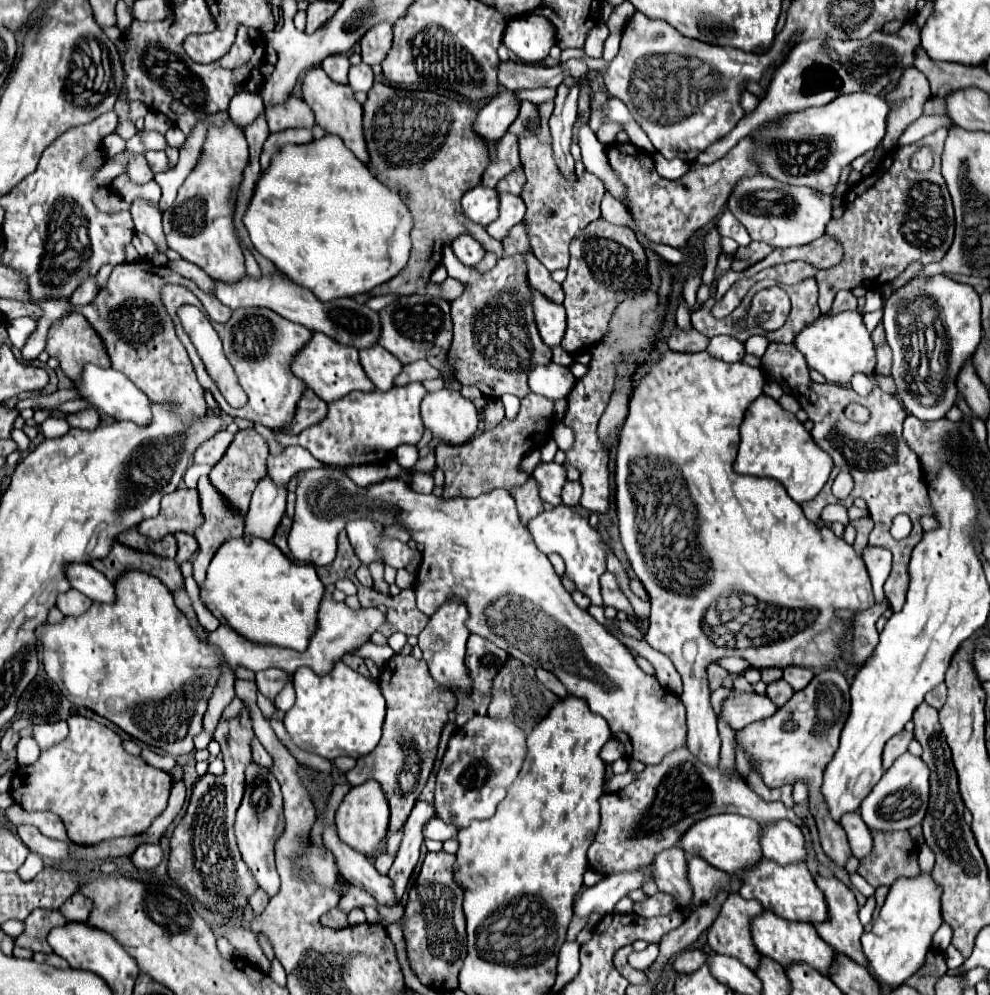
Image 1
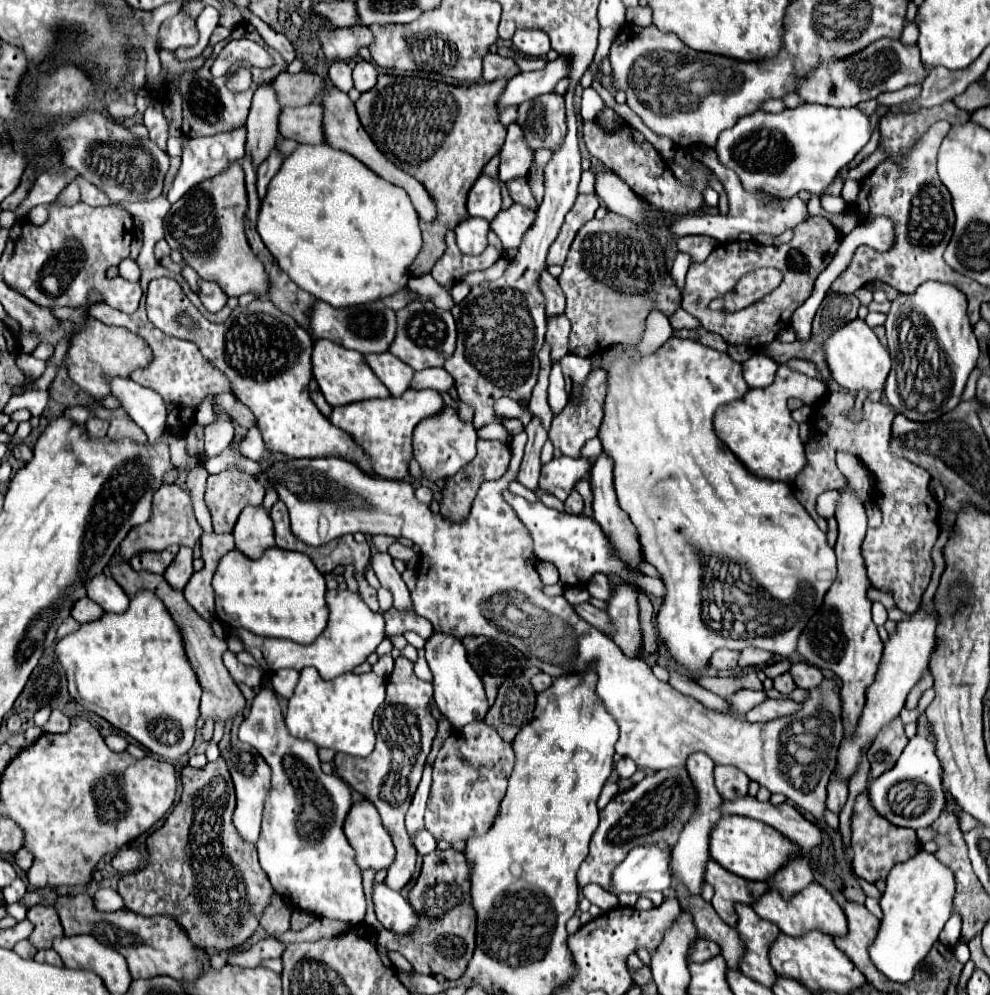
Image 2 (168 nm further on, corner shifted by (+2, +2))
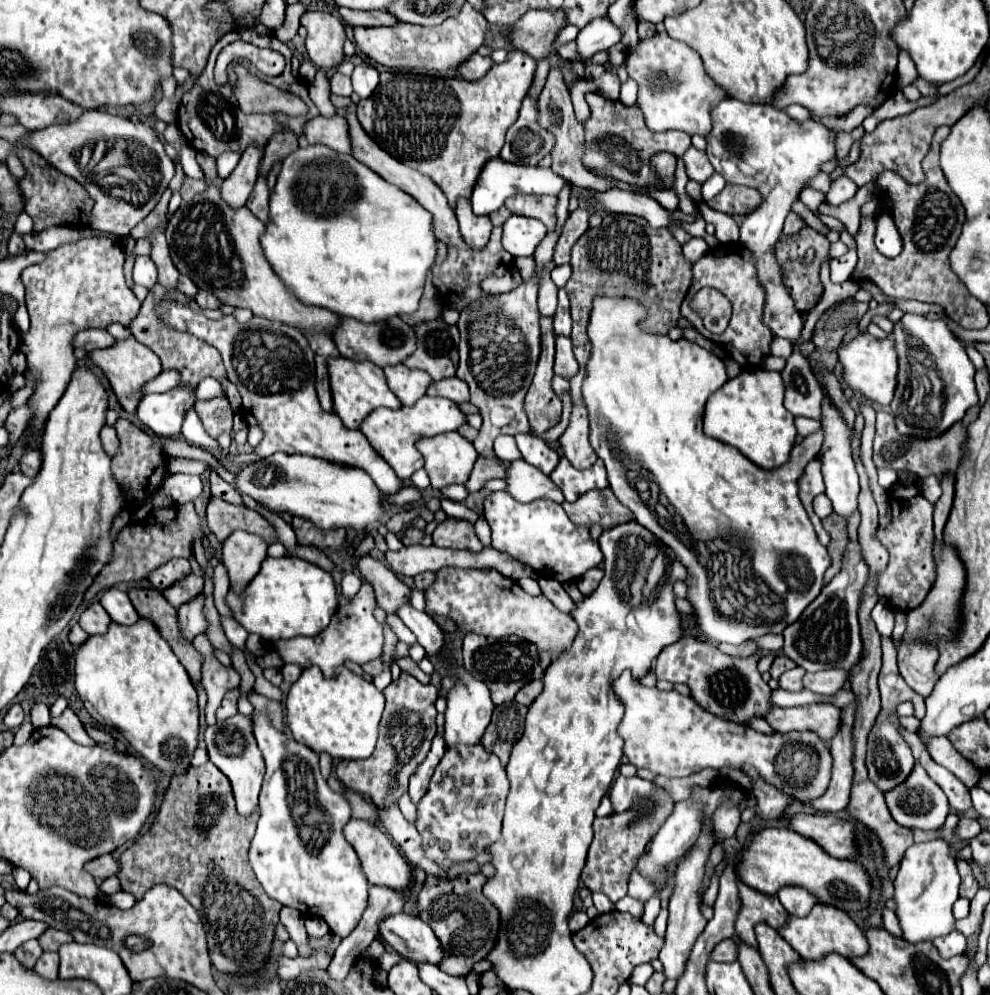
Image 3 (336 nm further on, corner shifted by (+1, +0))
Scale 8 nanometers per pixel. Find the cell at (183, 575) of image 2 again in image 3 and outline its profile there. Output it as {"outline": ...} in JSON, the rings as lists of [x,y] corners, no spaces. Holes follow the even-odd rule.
{"outline":[[[192,571],[190,575],[186,575],[186,579],[174,583],[174,587],[168,587],[168,589],[164,591],[164,597],[170,599],[170,603],[172,603],[174,607],[180,607],[182,603],[186,603],[186,601],[194,599],[196,595],[200,595],[202,585],[204,585],[202,575],[196,575],[196,573]]]}

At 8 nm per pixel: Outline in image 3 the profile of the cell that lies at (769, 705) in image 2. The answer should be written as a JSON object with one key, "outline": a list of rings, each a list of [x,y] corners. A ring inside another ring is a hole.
{"outline":[[[814,703],[802,707],[772,707],[764,719],[774,731],[816,731],[824,741],[830,741],[840,725],[840,709],[828,703]]]}

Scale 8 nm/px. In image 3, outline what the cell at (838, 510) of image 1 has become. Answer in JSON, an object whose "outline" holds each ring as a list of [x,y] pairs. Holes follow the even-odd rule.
{"outline":[[[824,493],[814,499],[814,513],[816,513],[820,519],[824,519],[826,515],[832,513],[832,503],[830,503],[830,499],[828,499]]]}

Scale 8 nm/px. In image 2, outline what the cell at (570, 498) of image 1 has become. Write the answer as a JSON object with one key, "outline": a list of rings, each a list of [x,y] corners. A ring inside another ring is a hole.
{"outline":[[[573,491],[573,493],[567,497],[567,501],[565,501],[565,511],[567,511],[569,515],[581,515],[581,513],[583,513],[583,499],[581,499],[581,495],[579,495],[577,491]]]}

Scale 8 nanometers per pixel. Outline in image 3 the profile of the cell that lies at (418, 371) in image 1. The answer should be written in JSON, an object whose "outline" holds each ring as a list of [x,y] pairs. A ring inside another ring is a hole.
{"outline":[[[450,377],[450,379],[440,379],[440,381],[432,381],[430,387],[426,389],[428,395],[438,395],[438,397],[448,397],[454,403],[462,403],[468,401],[468,385],[458,379],[458,377]]]}

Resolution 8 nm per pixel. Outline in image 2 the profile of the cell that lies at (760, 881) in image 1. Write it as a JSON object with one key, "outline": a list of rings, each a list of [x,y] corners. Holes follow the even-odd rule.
{"outline":[[[813,883],[805,887],[801,893],[797,893],[791,901],[785,901],[773,887],[753,905],[755,913],[767,921],[773,921],[785,935],[789,937],[803,937],[807,931],[821,931],[831,937],[843,937],[847,935],[847,917],[843,909],[837,905],[837,901],[831,897],[831,893],[821,887],[819,883]]]}

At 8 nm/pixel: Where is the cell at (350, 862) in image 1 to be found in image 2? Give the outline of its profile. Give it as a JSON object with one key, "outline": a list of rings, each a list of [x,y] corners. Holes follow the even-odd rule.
{"outline":[[[383,883],[375,885],[373,903],[375,903],[375,915],[385,929],[397,935],[409,935],[417,931],[417,913],[401,897],[401,893],[393,893],[393,889],[385,887]]]}

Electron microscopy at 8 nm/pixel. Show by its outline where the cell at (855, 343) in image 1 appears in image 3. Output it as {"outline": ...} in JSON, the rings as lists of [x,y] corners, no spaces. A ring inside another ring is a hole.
{"outline":[[[868,331],[860,333],[850,343],[840,345],[838,361],[842,363],[844,383],[852,391],[862,393],[864,397],[868,397],[880,405],[890,405],[892,395],[894,395],[894,387],[896,387],[896,371],[898,371],[898,359],[896,359],[892,337],[876,339]]]}

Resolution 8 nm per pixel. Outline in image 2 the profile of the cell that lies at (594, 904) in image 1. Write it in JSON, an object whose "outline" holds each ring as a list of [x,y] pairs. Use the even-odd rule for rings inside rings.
{"outline":[[[657,841],[629,851],[625,861],[613,873],[613,887],[619,893],[665,891],[671,885],[671,845]]]}

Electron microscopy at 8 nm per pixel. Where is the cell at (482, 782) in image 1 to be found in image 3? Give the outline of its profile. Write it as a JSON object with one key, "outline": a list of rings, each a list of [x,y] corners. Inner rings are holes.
{"outline":[[[458,743],[448,747],[432,775],[428,793],[418,803],[416,829],[422,835],[426,857],[434,859],[438,865],[472,861],[488,845],[498,841],[508,789],[510,781],[506,769],[482,743]]]}

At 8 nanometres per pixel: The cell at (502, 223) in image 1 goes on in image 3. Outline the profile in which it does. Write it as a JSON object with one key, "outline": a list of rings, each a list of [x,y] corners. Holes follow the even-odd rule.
{"outline":[[[512,215],[506,223],[504,223],[504,231],[502,231],[502,245],[504,249],[512,255],[512,257],[520,257],[520,255],[532,255],[536,245],[542,241],[542,237],[546,235],[546,227],[542,221],[530,219],[530,217],[518,217]]]}

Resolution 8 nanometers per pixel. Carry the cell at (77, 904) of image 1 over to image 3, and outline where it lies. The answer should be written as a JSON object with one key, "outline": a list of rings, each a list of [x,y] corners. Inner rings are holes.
{"outline":[[[118,891],[118,893],[114,893],[114,895],[108,897],[108,903],[112,907],[118,907],[118,909],[130,909],[130,907],[134,907],[136,899],[134,899],[134,895],[130,895],[126,891]]]}

